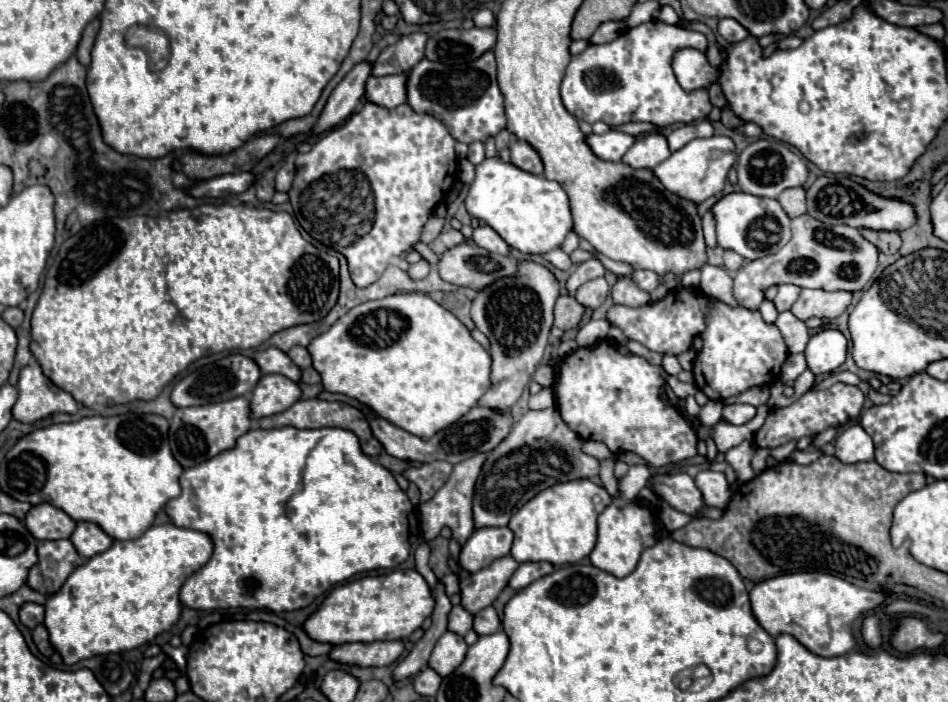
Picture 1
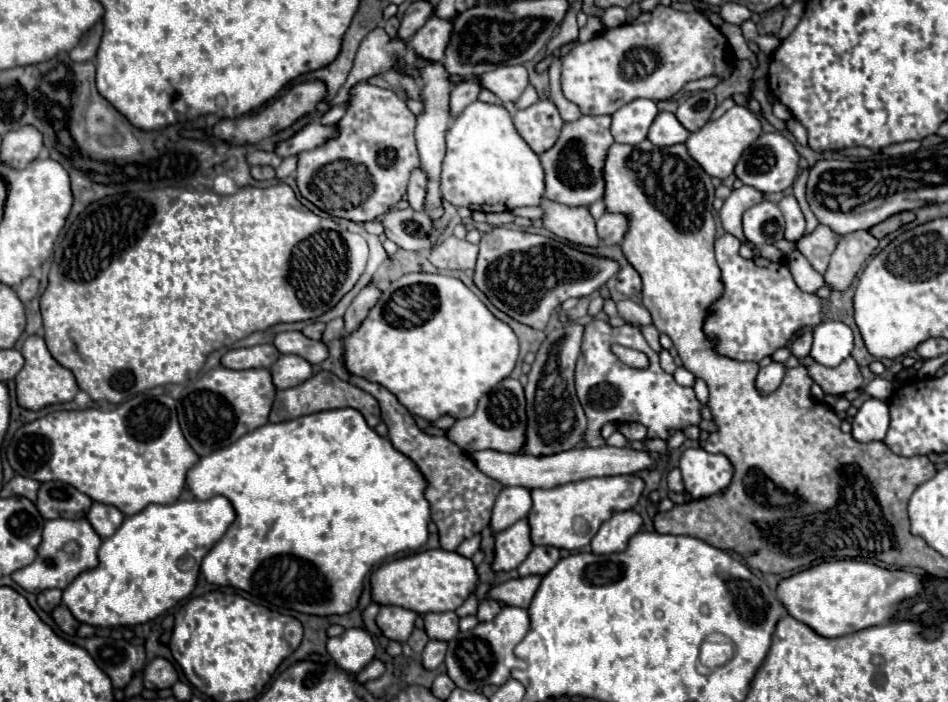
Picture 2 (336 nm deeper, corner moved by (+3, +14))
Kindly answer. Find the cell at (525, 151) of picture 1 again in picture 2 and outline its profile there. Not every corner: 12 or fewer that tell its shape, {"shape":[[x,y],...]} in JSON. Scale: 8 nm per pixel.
{"shape":[[537,100],[513,124],[535,154],[549,150],[563,128],[557,106]]}

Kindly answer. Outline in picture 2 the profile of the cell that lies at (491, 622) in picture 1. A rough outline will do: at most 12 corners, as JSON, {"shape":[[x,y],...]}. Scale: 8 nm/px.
{"shape":[[493,598],[479,604],[479,622],[489,622],[499,614],[501,606]]}

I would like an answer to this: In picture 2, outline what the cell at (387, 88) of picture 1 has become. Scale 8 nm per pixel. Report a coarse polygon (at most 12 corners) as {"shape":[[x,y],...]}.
{"shape":[[431,16],[409,48],[441,62],[451,36],[451,20]]}

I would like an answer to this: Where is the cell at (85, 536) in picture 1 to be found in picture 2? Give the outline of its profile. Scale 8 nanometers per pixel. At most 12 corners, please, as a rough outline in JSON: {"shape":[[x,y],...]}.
{"shape":[[93,502],[87,520],[101,538],[113,536],[123,514]]}

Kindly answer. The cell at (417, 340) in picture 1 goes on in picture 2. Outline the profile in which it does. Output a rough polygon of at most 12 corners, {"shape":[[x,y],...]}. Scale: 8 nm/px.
{"shape":[[405,274],[343,338],[413,414],[467,418],[519,358],[461,280]]}

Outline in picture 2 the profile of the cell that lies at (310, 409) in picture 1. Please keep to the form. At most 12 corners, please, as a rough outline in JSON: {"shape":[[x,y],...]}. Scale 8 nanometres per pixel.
{"shape":[[319,372],[277,390],[269,422],[355,408],[371,428],[381,422],[371,394]]}

